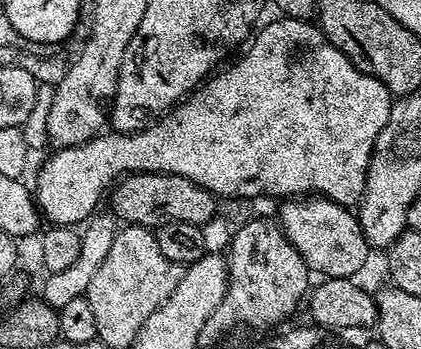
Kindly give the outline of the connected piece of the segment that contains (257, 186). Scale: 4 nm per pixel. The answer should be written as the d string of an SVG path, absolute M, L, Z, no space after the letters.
M277 17L274 23L269 23L265 28L263 27L252 36L251 42L244 48L244 50L246 49L245 56L234 67L221 72L219 75L214 74L200 90L190 94L184 102L172 108L160 121L150 122L142 127L140 131L102 133L95 139L88 139L86 143L80 143L78 147L62 147L54 150L52 152L54 155L42 165L41 172L37 175L35 198L40 214L44 218L46 215L49 218L48 222L53 225L84 224L98 210L97 202L100 201L101 194L105 190L106 194L114 186L115 181L130 173L143 171L158 171L168 175L187 177L191 181L203 185L203 189L207 189L212 195L218 197L242 195L245 199L257 199L260 195L281 195L280 197L305 197L310 195L330 199L350 209L356 208L365 192L367 169L373 156L373 146L379 137L379 133L383 133L383 125L387 125L387 117L391 113L395 102L394 96L390 95L389 90L383 85L383 81L363 73L346 55L339 53L339 49L335 49L335 45L331 45L331 41L327 41L327 37L321 32L320 27L312 22L304 19Z

